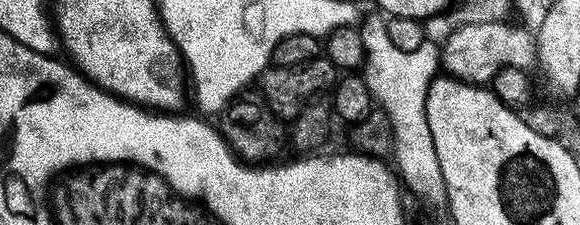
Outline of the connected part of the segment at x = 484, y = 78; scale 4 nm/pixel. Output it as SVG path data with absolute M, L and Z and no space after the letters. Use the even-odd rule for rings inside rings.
M484 22L477 25L463 25L441 45L441 68L446 75L476 86L490 85L501 70L536 67L536 37L514 22Z

